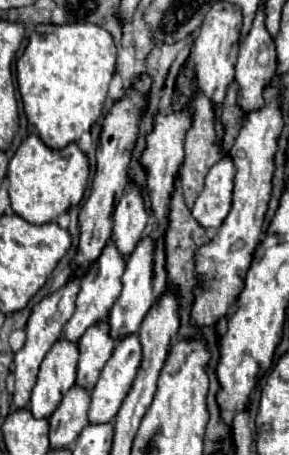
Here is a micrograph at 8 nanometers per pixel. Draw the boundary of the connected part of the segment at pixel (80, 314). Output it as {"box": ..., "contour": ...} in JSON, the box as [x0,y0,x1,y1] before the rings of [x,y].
{"box":[61,242,125,342],"contour":[[[109,242],[103,248],[103,252],[97,258],[97,262],[91,266],[91,270],[81,278],[81,290],[79,290],[79,296],[77,296],[77,308],[75,308],[75,314],[69,318],[69,322],[63,328],[63,334],[61,334],[63,340],[79,342],[79,338],[85,334],[85,330],[89,326],[95,326],[99,322],[105,322],[111,306],[119,298],[119,290],[121,290],[121,284],[119,282],[121,282],[123,270],[125,270],[125,258],[117,252],[115,244]]]}

